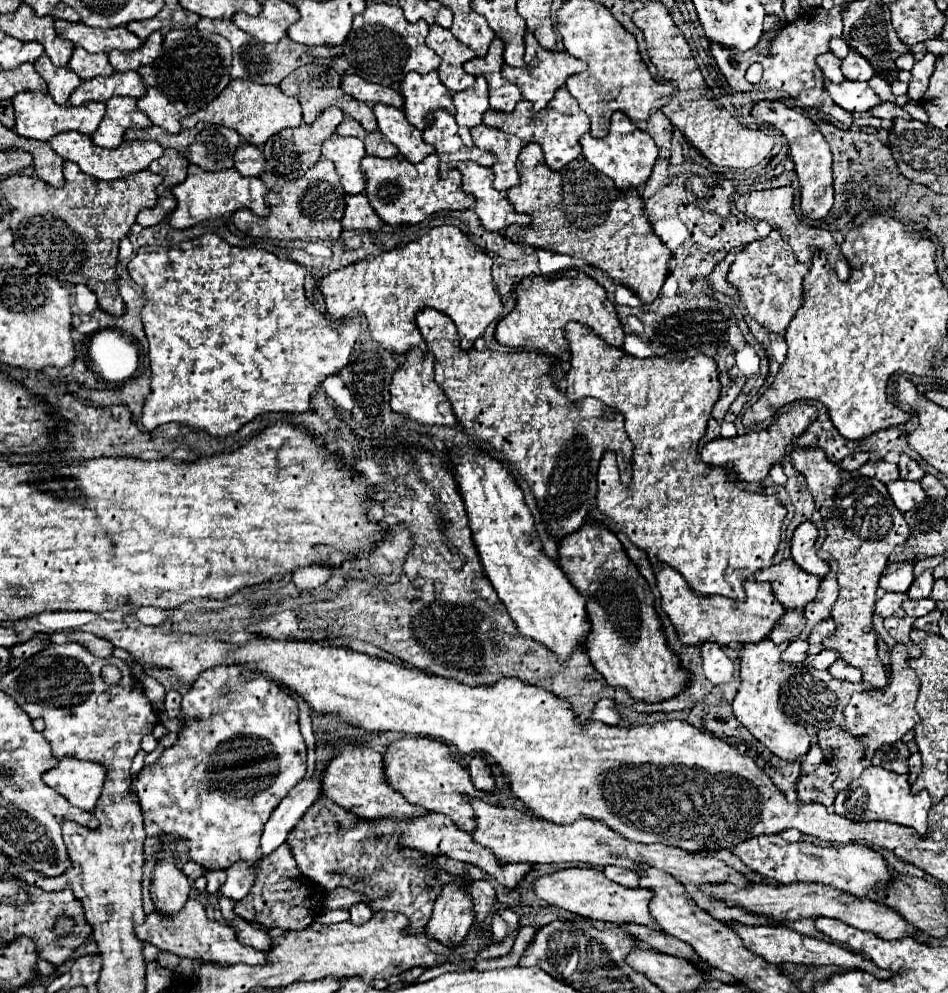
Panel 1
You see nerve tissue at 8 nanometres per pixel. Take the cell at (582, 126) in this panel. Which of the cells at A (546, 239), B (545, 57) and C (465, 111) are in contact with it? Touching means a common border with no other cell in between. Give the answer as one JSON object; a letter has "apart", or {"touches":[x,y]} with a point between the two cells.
{"A":{"touches":[544,156]},"B":{"touches":[546,105]},"C":{"touches":[483,114]}}

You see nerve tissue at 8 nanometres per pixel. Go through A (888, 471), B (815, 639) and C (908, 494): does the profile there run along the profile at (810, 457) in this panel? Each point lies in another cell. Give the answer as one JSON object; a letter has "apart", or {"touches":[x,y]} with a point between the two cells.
{"A":{"touches":[872,477]},"B":{"touches":[831,634]},"C":{"touches":[893,501]}}

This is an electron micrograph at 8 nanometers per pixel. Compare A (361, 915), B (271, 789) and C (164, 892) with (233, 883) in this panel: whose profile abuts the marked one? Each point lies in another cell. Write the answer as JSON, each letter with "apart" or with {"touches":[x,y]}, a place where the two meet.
{"A":"apart","B":{"touches":[240,861]},"C":"apart"}

